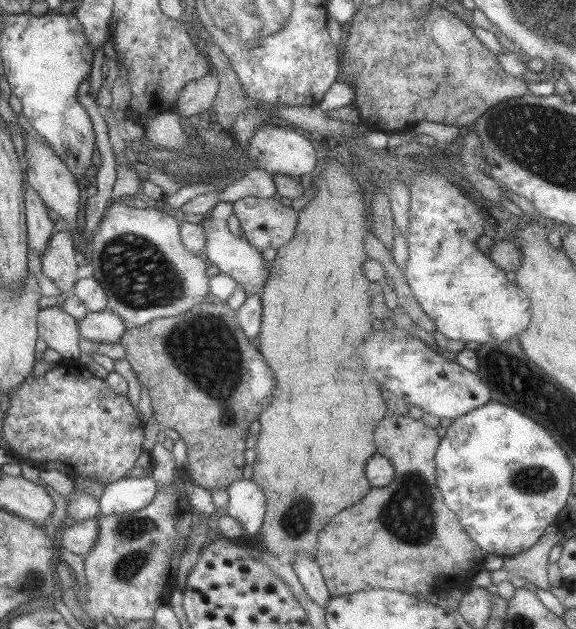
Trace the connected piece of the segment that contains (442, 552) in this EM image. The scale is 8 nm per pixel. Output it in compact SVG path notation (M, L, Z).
M386 413L384 418L378 422L378 426L374 428L373 432L374 444L376 453L388 458L395 471L394 479L384 487L371 487L360 502L349 506L346 510L340 510L338 514L332 516L330 522L326 522L326 526L316 534L317 550L315 554L315 561L318 563L323 581L331 597L341 594L350 594L356 591L367 591L370 589L386 589L403 592L409 595L421 594L424 596L428 592L438 595L442 590L458 589L462 584L469 585L473 575L483 569L483 559L485 555L476 543L466 534L463 528L458 524L458 518L444 506L442 502L442 495L438 490L437 479L435 476L435 452L439 444L439 437L434 428L426 426L421 419L413 419L408 414L392 414Z

